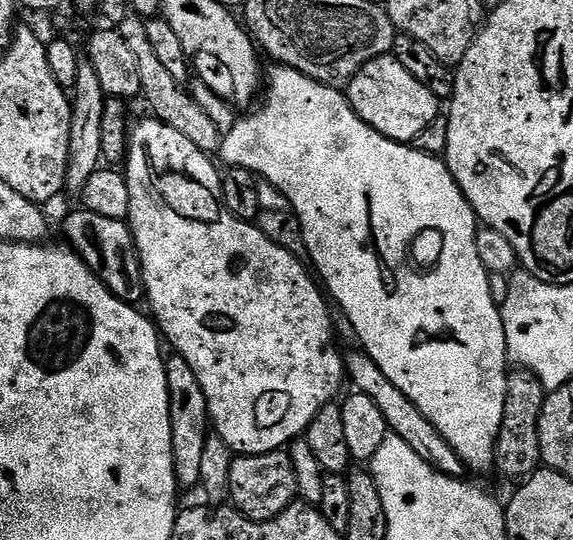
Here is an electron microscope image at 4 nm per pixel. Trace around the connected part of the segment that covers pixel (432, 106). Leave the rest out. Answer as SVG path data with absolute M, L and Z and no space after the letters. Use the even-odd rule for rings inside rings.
M393 54L381 55L368 61L368 65L361 67L351 77L344 94L349 99L352 109L367 125L376 129L376 133L397 143L413 144L414 138L424 133L424 128L432 125L432 121L440 115L440 100L426 86L420 85L420 81L416 81L416 77L412 77L412 73L408 73L408 69L404 69L404 65L400 65L400 61L396 61Z

